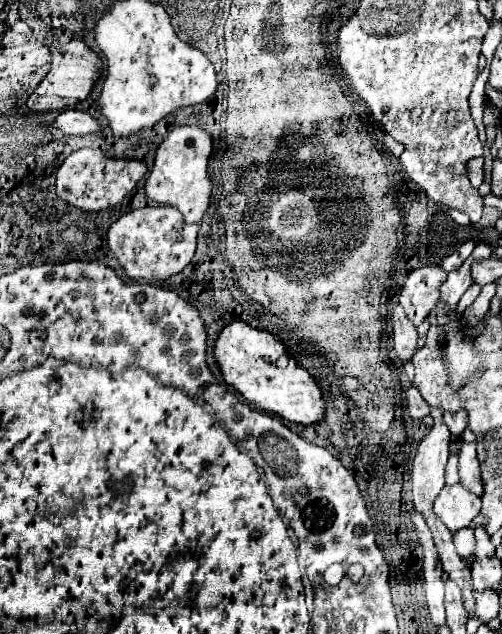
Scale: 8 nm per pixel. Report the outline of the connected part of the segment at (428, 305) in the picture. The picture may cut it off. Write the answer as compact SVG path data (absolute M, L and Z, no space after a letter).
M427 264L413 270L399 292L399 302L409 320L419 326L439 300L439 286L447 280L447 272L439 264Z

